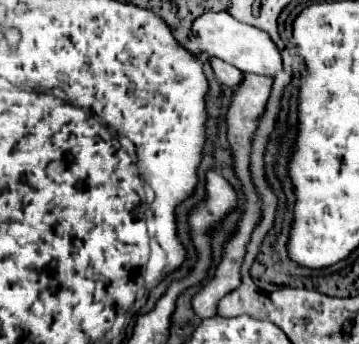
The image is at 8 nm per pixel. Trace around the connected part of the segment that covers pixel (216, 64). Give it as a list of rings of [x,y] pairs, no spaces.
[[[212,58],[212,68],[214,68],[218,80],[220,80],[224,86],[236,88],[236,86],[240,86],[242,80],[244,80],[244,74],[242,74],[238,68],[232,68],[230,64],[226,64],[226,62],[222,62],[222,60]]]

